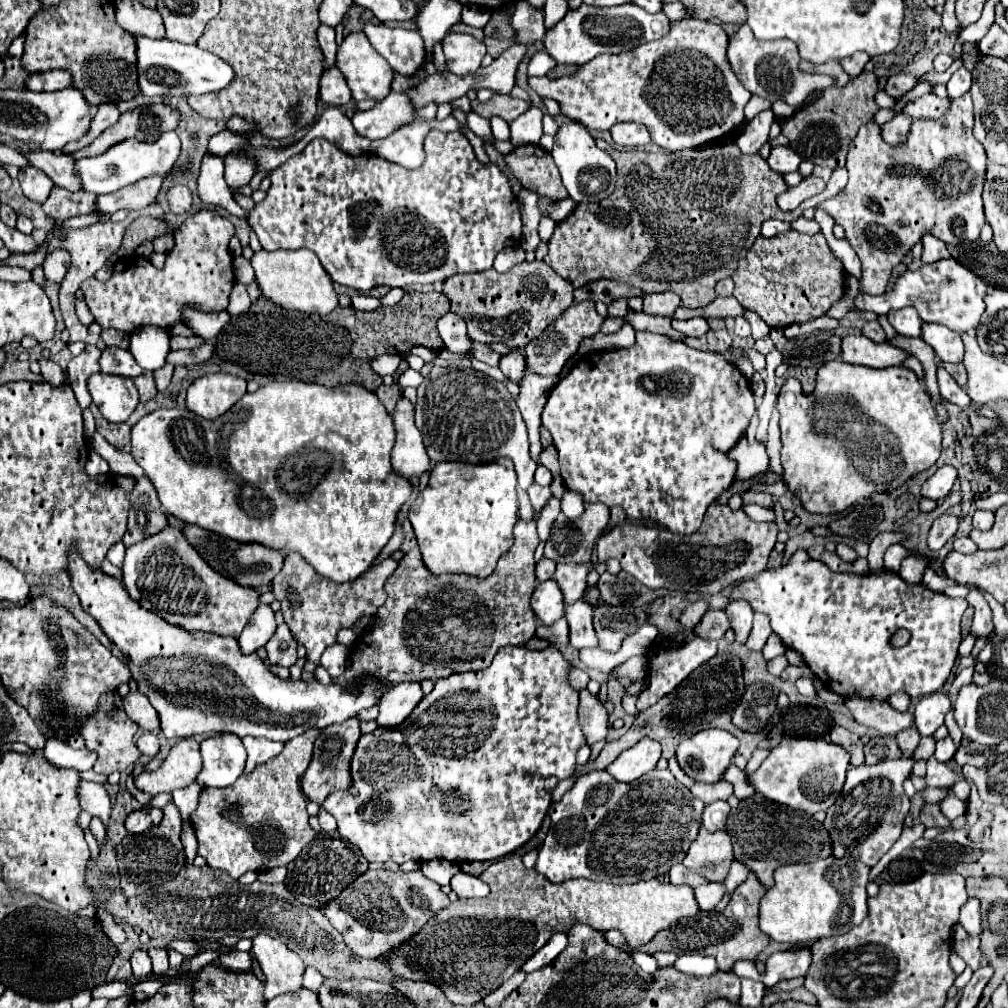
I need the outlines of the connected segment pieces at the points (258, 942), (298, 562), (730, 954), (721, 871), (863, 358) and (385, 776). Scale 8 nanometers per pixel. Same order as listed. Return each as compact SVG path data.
M260 932L254 936L252 954L266 976L266 1000L272 1000L274 996L288 990L298 990L302 986L302 960L284 942Z
M286 554L284 566L274 578L274 596L282 604L282 614L288 628L292 630L292 636L304 644L308 660L320 662L326 646L336 642L336 632L340 628L352 628L360 616L376 614L376 610L386 602L384 582L394 570L396 562L392 558L386 558L380 566L374 566L368 570L368 574L356 578L356 582L336 584L328 582L328 578L320 578L320 574L316 574L312 566L308 566L308 562L304 562L304 558L298 554Z
M750 872L746 882L740 884L732 892L732 900L726 906L724 912L700 912L692 918L682 918L680 922L672 924L668 930L662 930L652 938L644 948L640 948L646 954L656 952L674 952L678 956L684 954L700 954L700 956L712 956L722 970L732 970L738 960L756 960L758 954L768 946L768 936L760 932L758 928L758 902L764 896L766 888L758 882L758 878Z
M700 826L700 832L682 864L690 870L696 870L708 882L724 882L732 860L732 844L726 830L708 832Z
M844 336L840 346L840 358L848 364L860 364L870 368L888 368L888 366L900 366L908 352L894 348L886 342L876 344L864 336Z
M506 646L500 648L494 662L480 672L464 672L464 674L450 674L448 678L436 680L434 690L420 700L420 704L412 710L412 714L406 718L404 724L396 728L382 728L378 726L372 734L364 734L358 740L356 752L350 762L350 774L352 774L352 786L346 792L328 794L322 808L330 812L338 822L338 832L348 838L368 862L386 862L392 860L396 864L404 864L408 860L414 862L426 862L432 858L444 858L448 862L464 864L472 860L494 860L502 858L522 844L526 844L536 830L540 828L548 806L550 806L550 792L544 790L544 780L548 776L556 776L560 780L570 778L576 766L576 752L582 744L586 744L584 734L578 724L578 692L568 684L568 668L570 664L564 660L560 650L556 646L550 646L546 650L530 650L520 646Z

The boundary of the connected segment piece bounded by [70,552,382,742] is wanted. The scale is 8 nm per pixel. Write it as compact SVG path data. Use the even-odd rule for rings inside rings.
M74 552L70 554L70 578L74 592L82 602L82 608L92 618L96 618L104 634L122 650L122 654L126 654L132 678L138 678L138 690L150 698L152 706L160 714L160 728L166 738L188 738L196 734L232 732L238 734L240 738L256 736L256 738L288 742L314 726L326 728L330 724L340 724L348 718L354 718L358 716L360 710L376 706L382 696L382 682L376 682L376 678L368 678L368 682L352 682L352 686L340 686L338 682L330 682L328 686L324 686L318 680L312 682L282 680L266 668L266 664L258 658L258 654L244 656L238 648L238 640L232 636L186 632L180 626L168 626L168 622L164 622L160 616L140 608L140 604L128 596L120 580L90 568ZM174 658L176 658L176 702L174 694L168 694L164 688L154 688L146 680L146 674L174 674L174 670L170 670L174 668Z

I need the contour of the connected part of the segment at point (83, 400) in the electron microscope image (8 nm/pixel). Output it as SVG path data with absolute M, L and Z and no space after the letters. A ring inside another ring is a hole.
M86 346L84 352L76 358L70 360L68 364L68 378L70 378L70 384L76 392L76 398L78 398L78 404L82 408L86 408L90 404L90 394L88 394L88 386L86 386L86 378L92 376L94 372L100 370L98 366L98 358L100 358L100 348L98 346Z

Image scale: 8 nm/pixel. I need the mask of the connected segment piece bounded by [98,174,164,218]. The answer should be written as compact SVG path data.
M154 174L152 178L142 178L140 182L134 182L132 186L124 186L112 194L98 196L98 210L106 214L114 214L116 210L144 210L148 204L154 202L156 194L160 192L164 178L160 174Z

